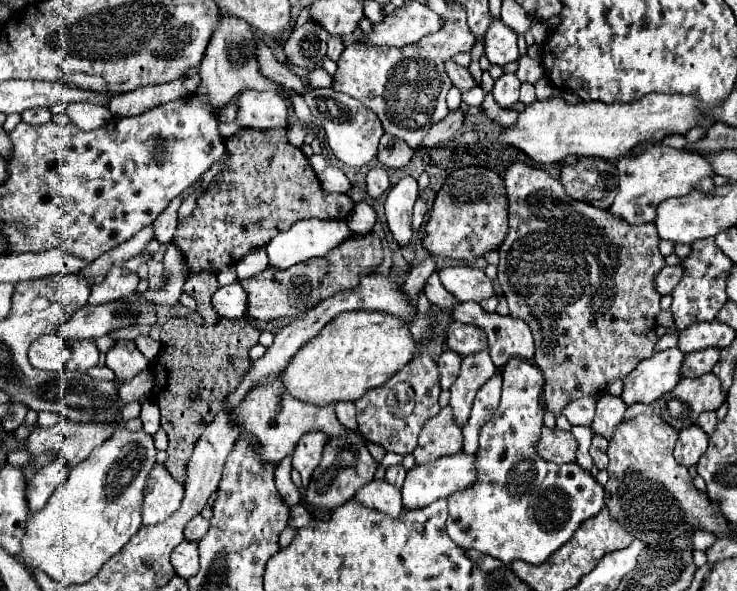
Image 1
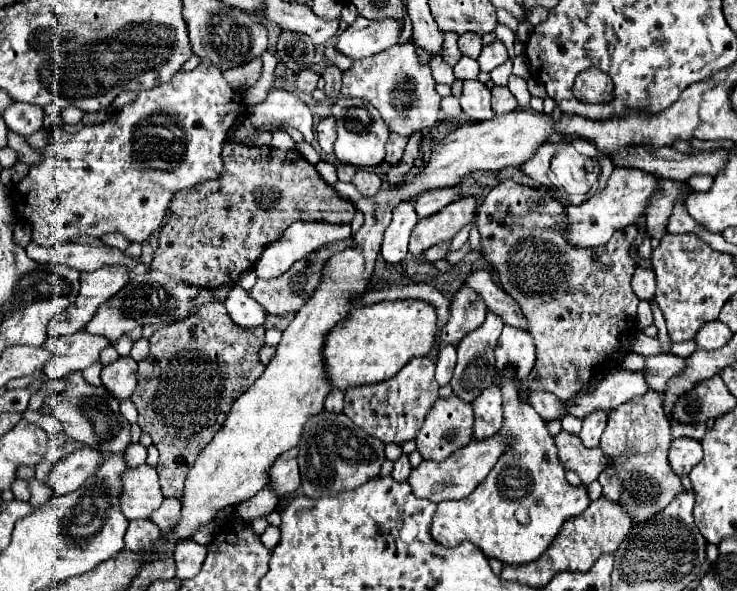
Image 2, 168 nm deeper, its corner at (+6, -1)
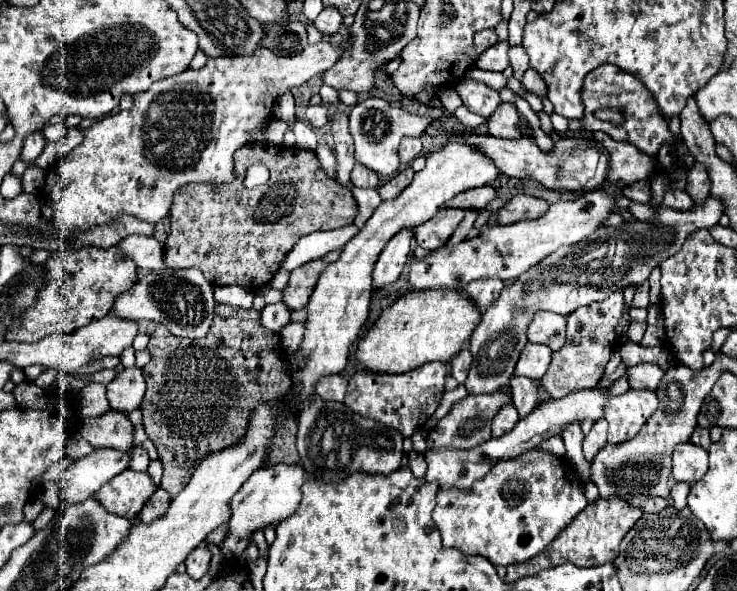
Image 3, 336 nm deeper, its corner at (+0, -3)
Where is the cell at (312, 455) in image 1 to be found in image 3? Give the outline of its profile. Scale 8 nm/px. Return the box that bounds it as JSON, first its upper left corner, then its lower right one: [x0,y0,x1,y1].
[220,463,304,557]

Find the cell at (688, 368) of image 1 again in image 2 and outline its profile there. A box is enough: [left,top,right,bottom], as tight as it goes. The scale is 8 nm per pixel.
[644,355,686,393]

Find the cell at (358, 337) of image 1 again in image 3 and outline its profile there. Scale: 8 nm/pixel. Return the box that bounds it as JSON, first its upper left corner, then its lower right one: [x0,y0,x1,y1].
[354,291,480,373]

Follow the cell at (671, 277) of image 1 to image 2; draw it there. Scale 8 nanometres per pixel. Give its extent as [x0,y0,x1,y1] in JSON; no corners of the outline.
[632,267,656,301]

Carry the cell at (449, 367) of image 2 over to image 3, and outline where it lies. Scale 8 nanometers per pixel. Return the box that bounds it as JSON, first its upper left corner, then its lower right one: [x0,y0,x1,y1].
[450,349,470,383]

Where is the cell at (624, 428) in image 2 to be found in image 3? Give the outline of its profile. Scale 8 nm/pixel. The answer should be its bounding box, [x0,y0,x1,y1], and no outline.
[604,389,658,445]

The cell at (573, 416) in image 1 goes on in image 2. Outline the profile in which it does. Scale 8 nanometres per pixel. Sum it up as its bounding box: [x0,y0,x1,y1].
[528,393,564,421]

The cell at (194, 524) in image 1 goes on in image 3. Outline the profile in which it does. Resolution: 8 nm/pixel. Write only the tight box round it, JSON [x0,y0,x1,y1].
[140,489,172,523]

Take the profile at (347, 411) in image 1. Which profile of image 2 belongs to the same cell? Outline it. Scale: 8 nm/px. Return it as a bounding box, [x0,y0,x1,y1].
[324,387,344,413]

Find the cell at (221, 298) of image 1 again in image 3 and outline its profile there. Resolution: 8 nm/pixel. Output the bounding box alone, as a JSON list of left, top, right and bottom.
[260,303,290,333]

